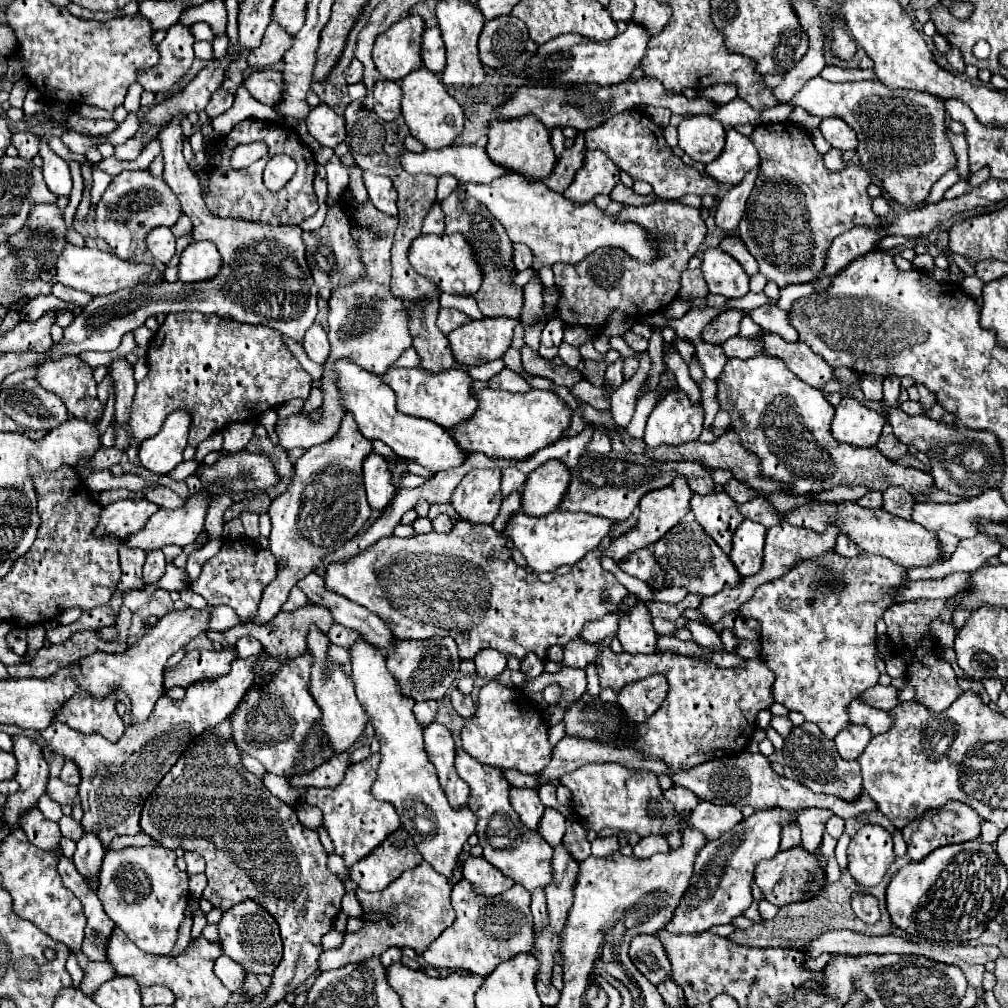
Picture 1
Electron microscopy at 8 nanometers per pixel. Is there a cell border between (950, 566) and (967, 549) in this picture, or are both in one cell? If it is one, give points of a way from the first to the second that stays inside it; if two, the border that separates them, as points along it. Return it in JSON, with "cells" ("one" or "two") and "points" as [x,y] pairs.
{"cells":"one","points":[[959,559]]}

